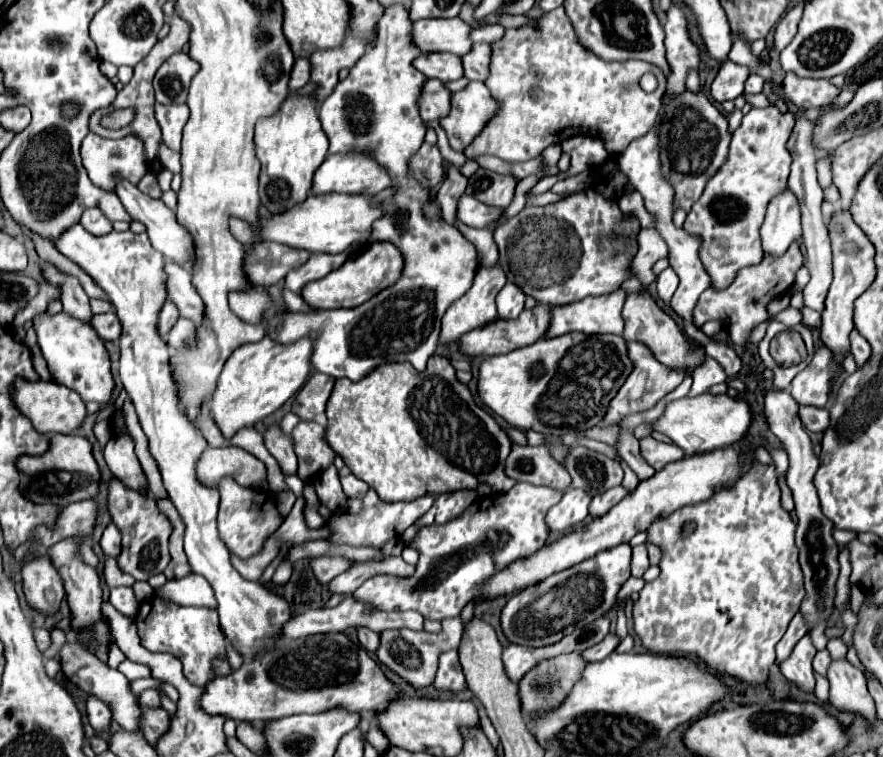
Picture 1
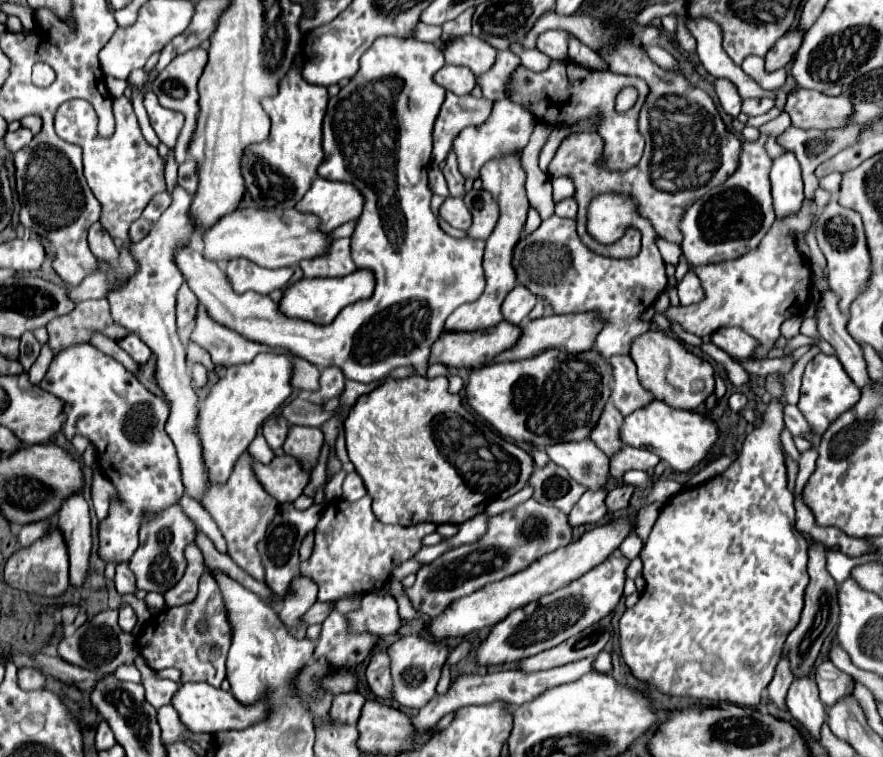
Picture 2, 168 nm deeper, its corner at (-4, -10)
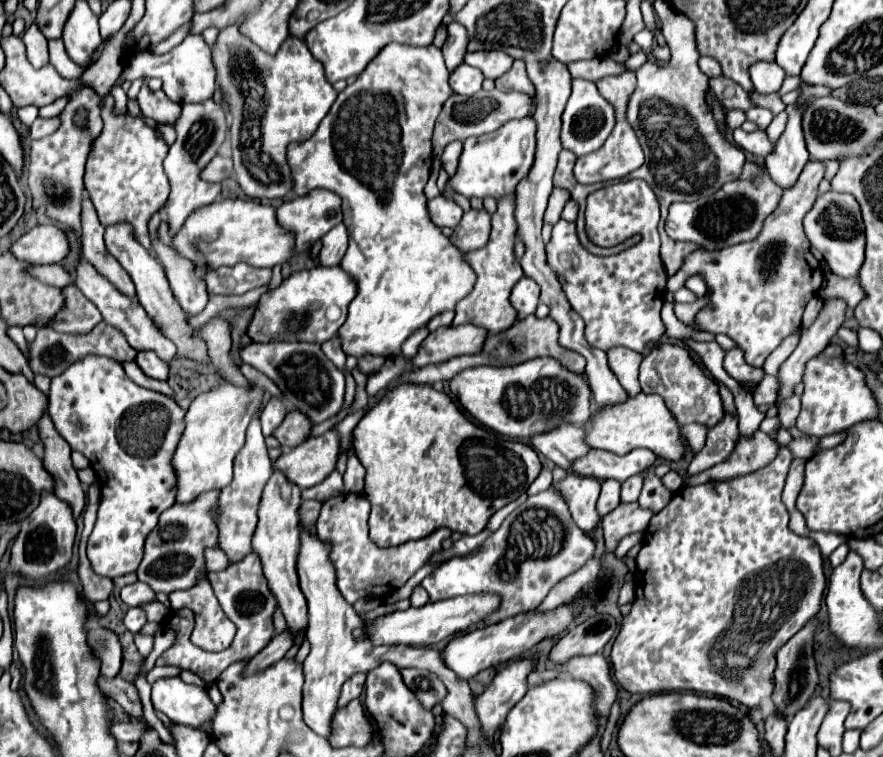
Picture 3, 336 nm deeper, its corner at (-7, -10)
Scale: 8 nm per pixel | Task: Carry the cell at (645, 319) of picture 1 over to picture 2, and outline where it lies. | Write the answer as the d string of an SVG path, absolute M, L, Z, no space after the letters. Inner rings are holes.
M649 330L641 334L631 348L631 358L637 366L639 382L645 390L649 390L657 400L663 400L665 404L681 410L695 410L701 406L707 396L715 390L715 378L713 368L707 360L701 360L699 356L691 354L683 348L673 336L661 332L661 330Z

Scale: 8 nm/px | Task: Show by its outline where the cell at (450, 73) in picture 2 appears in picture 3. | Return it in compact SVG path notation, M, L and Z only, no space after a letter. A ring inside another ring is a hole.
M460 64L450 74L450 88L462 96L474 96L482 88L482 80L484 80L484 76L478 68L472 68L468 64Z

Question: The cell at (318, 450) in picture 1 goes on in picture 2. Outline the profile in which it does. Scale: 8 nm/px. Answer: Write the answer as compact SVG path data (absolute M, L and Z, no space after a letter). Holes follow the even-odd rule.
M291 424L283 450L285 454L297 456L307 468L313 468L317 464L321 444L323 444L323 432L319 428Z

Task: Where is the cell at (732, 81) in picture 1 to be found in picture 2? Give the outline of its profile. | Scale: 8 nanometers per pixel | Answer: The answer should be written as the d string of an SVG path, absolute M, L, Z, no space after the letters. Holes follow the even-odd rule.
M791 28L789 32L785 32L775 44L773 44L773 48L767 52L767 56L765 56L765 66L767 66L767 70L779 70L779 68L783 68L783 66L787 66L793 58L795 58L795 54L797 54L797 50L801 48L801 42L803 42L803 30L801 28Z

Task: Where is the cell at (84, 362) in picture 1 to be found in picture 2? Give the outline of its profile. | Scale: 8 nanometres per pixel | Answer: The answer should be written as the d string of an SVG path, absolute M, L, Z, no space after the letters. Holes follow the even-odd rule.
M77 344L77 348L65 348L61 356L55 356L47 376L43 378L39 386L63 400L63 412L67 416L61 426L63 436L67 440L73 440L73 436L77 434L85 436L97 450L97 464L101 472L109 478L117 494L115 498L111 498L107 518L99 522L97 556L111 564L121 564L121 562L127 564L139 546L141 524L145 520L151 520L165 508L177 504L185 492L183 482L181 482L181 468L179 468L175 444L165 432L169 406L161 396L155 396L137 378L133 378L131 372L127 372L123 364L103 354L101 350L93 348L91 344Z

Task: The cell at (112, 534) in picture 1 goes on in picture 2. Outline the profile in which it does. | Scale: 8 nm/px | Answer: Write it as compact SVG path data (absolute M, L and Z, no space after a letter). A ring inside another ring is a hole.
M119 564L119 566L117 566L115 588L117 588L117 592L119 592L121 596L135 592L135 576L133 576L133 572L129 570L127 564Z

